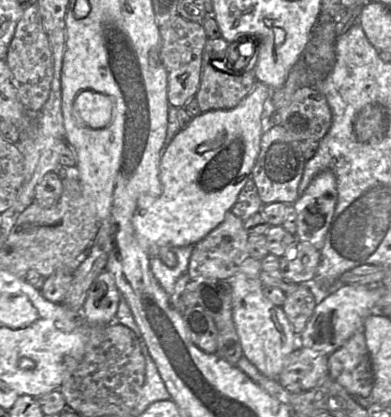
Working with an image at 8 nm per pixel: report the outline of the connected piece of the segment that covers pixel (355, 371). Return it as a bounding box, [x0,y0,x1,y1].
[328,331,374,399]

